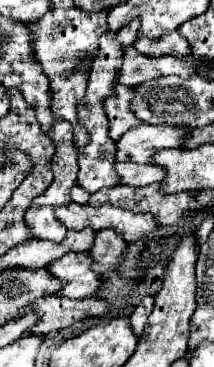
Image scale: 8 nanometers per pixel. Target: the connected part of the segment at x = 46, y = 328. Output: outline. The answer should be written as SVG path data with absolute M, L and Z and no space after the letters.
M48 295L38 299L32 305L32 311L40 315L38 323L30 329L36 335L52 333L58 329L70 327L74 321L102 315L108 311L108 301L98 297L84 297L84 299L68 299L60 295Z

